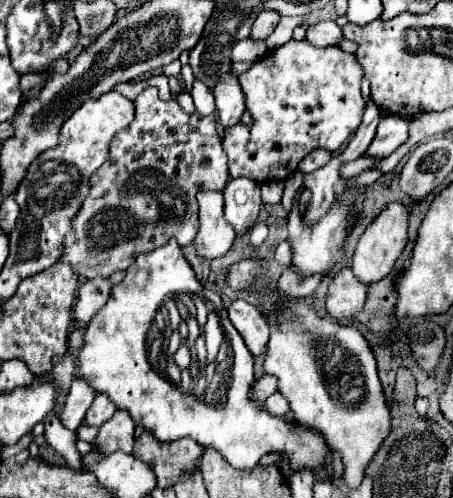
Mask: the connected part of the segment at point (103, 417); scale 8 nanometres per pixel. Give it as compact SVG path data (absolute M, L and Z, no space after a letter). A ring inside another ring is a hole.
M96 395L94 403L90 405L90 409L86 413L86 425L100 427L104 421L108 421L112 417L114 411L116 411L116 405L112 405L112 401L108 401L108 397Z

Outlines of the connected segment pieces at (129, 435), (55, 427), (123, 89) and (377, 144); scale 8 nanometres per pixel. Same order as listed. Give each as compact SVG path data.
M118 409L112 417L112 421L104 423L100 427L98 433L98 441L100 441L100 451L104 455L114 453L114 451L124 451L124 453L132 453L134 447L134 421L132 417L128 417L128 411Z
M52 413L52 417L48 417L48 419L44 421L44 427L46 427L46 433L44 433L44 435L46 435L50 447L66 459L68 467L72 467L72 469L78 471L78 469L80 469L82 455L80 455L78 449L76 449L76 441L78 441L76 431L66 429L66 427L60 423L58 415L54 415L54 413Z
M152 79L150 81L140 81L140 83L120 83L120 85L116 85L114 87L114 91L118 91L120 95L124 95L126 99L130 99L130 101L134 101L136 99L136 95L140 95L148 85L152 85Z
M388 115L388 117L380 119L376 137L372 139L372 143L364 155L376 157L376 159L388 157L392 151L396 151L408 139L408 125L410 125L410 121L404 117L398 117L398 115Z

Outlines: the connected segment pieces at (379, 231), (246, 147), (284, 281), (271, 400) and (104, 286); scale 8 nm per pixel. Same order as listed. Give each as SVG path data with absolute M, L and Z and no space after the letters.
M390 203L364 231L364 235L360 237L356 251L354 251L354 261L352 261L352 271L358 277L358 281L364 281L366 285L376 283L380 279L384 279L390 271L392 265L396 263L396 259L402 255L406 243L408 243L408 207L400 205L400 203Z
M292 39L258 59L240 75L246 109L254 125L224 129L230 177L248 177L258 183L286 179L314 149L338 151L362 121L364 99L360 81L362 67L356 57L336 45L318 49L306 39Z
M286 267L280 281L278 281L278 291L282 295L290 295L290 297L308 297L316 291L316 287L320 285L322 277L300 277L300 273L296 273L296 269Z
M272 393L268 399L266 399L266 407L272 415L282 415L282 417L288 417L290 415L290 409L288 409L288 401L282 393Z
M96 277L86 281L78 291L78 299L74 305L74 319L78 323L88 323L108 301L110 289L112 289L112 283L108 279Z

